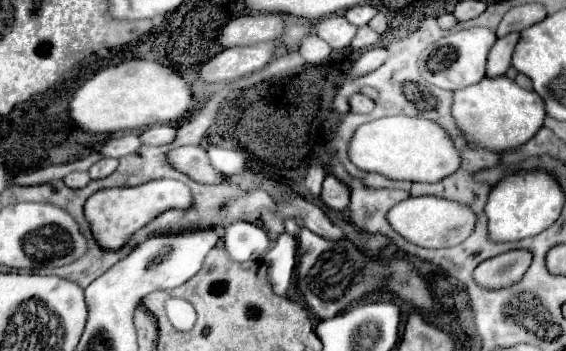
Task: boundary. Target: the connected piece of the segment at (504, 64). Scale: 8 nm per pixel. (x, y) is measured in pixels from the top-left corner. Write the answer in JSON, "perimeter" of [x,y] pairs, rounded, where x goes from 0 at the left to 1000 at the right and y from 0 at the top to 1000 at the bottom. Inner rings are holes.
{"perimeter":[[[894,97],[890,108],[876,114],[876,125],[869,131],[869,142],[862,154],[859,217],[883,217],[898,199],[901,165],[905,165],[905,148],[908,148],[915,108],[919,108],[919,97]]]}

